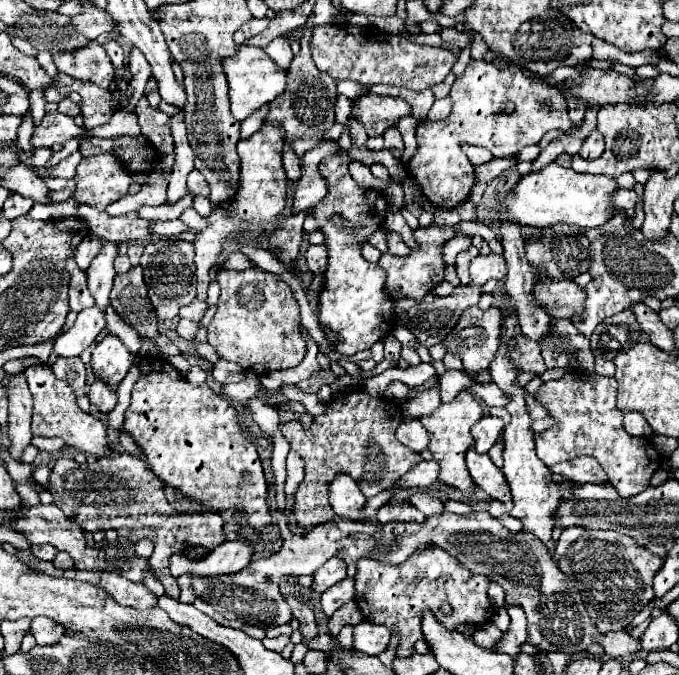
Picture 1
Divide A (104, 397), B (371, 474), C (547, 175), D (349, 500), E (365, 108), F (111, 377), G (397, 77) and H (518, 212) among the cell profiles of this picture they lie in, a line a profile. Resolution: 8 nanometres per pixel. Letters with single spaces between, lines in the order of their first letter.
A
B
C H
D
E
F
G

